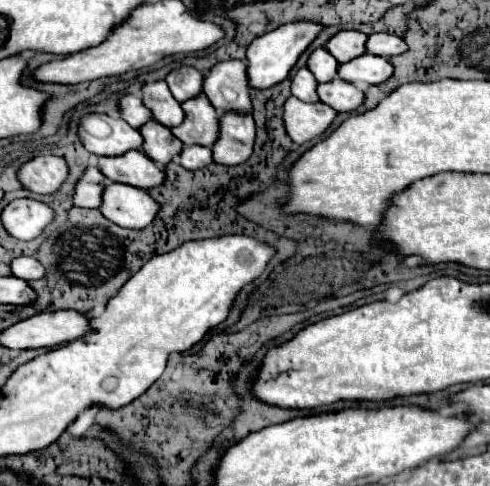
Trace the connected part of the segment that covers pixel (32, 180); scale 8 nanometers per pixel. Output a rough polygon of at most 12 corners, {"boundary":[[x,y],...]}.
{"boundary":[[36,156],[18,170],[20,184],[52,194],[68,176],[58,156]]}

